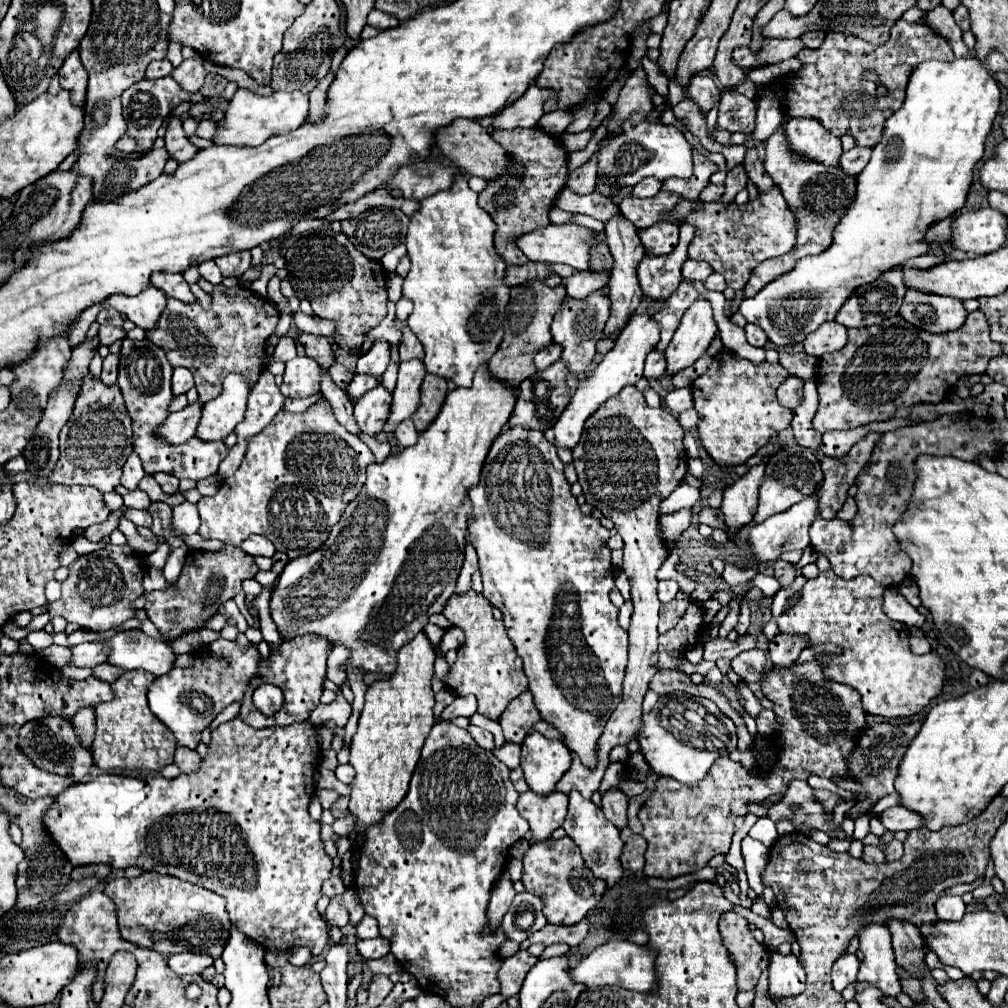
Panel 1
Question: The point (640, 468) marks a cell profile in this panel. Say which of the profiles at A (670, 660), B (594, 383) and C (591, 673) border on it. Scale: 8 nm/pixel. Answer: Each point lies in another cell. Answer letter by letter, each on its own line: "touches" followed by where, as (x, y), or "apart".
A: touches (657, 652)
B: touches (597, 409)
C: touches (609, 714)

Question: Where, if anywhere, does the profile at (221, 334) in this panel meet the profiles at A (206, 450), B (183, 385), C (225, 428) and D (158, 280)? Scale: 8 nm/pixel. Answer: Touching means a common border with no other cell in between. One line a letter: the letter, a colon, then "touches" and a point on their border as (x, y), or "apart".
A: touches (161, 349)
B: touches (189, 371)
C: touches (223, 380)
D: touches (180, 299)

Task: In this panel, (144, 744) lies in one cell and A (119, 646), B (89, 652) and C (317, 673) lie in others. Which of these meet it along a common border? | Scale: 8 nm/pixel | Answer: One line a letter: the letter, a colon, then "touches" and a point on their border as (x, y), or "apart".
A: touches (141, 669)
B: apart
C: apart

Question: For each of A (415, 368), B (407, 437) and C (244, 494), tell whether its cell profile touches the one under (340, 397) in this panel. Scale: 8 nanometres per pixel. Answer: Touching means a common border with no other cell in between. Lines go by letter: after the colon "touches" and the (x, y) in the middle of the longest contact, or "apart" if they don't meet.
A: apart
B: apart
C: touches (336, 419)

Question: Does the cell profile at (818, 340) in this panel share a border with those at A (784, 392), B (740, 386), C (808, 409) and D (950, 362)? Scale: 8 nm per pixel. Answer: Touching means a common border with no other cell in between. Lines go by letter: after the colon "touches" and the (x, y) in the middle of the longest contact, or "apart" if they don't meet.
A: apart
B: apart
C: apart
D: touches (838, 349)

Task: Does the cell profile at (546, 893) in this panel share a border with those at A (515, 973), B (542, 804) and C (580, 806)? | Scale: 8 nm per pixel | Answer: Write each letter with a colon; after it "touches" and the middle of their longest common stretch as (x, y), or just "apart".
A: apart
B: touches (541, 840)
C: touches (585, 862)

